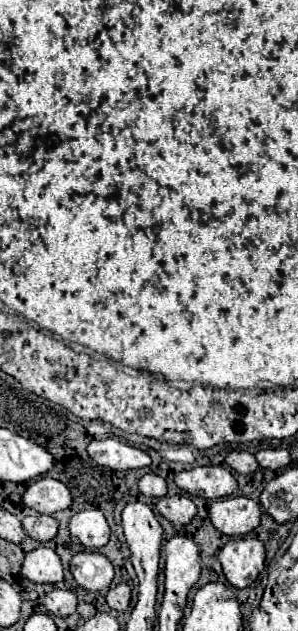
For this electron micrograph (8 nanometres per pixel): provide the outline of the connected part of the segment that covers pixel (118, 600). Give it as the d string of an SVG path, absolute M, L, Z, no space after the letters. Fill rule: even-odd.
M121 582L115 588L109 588L105 598L107 598L107 604L111 610L125 612L129 608L129 602L131 602L131 588L125 582Z

